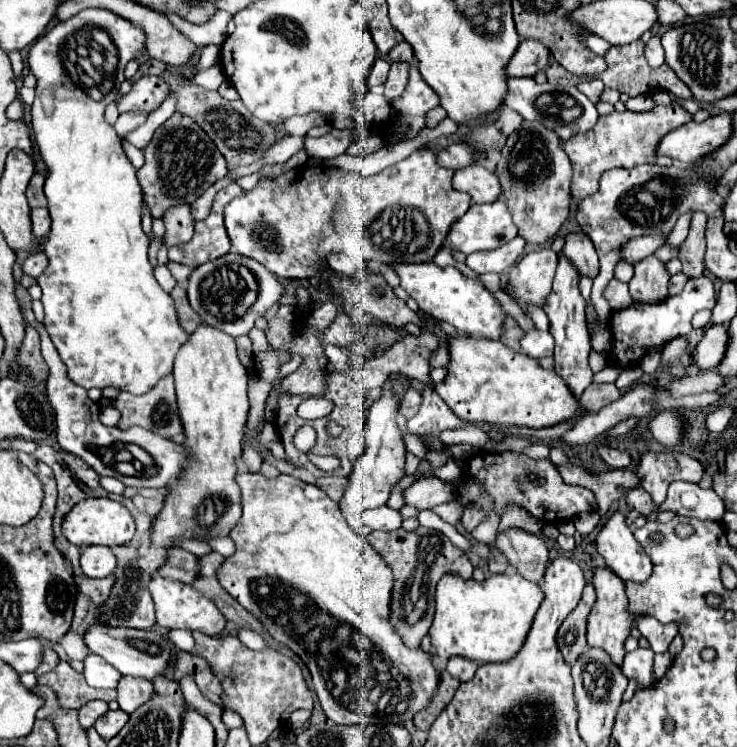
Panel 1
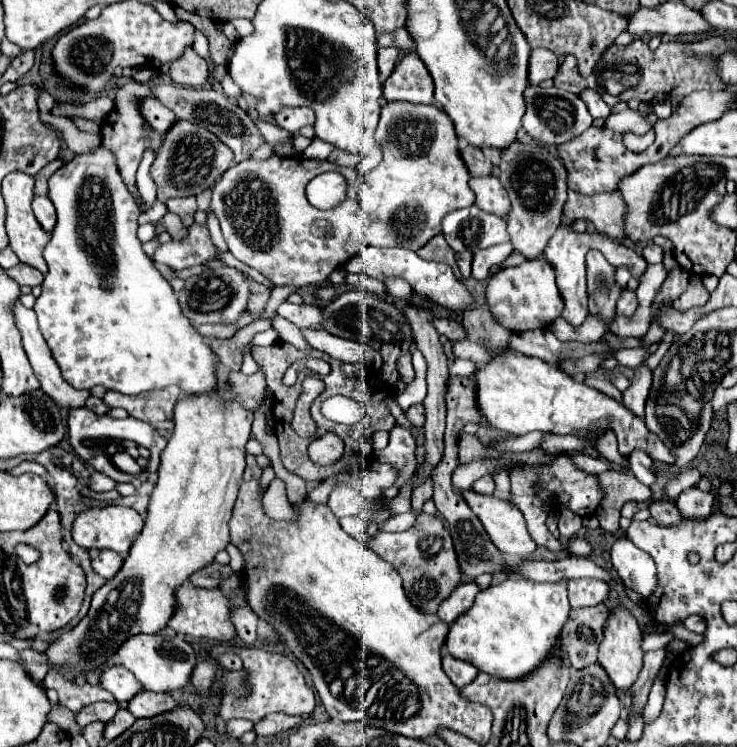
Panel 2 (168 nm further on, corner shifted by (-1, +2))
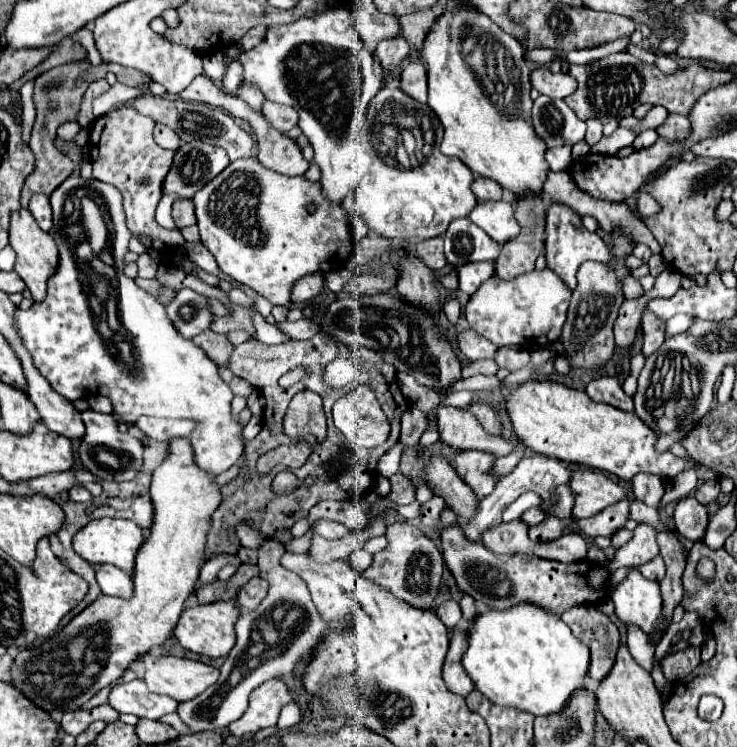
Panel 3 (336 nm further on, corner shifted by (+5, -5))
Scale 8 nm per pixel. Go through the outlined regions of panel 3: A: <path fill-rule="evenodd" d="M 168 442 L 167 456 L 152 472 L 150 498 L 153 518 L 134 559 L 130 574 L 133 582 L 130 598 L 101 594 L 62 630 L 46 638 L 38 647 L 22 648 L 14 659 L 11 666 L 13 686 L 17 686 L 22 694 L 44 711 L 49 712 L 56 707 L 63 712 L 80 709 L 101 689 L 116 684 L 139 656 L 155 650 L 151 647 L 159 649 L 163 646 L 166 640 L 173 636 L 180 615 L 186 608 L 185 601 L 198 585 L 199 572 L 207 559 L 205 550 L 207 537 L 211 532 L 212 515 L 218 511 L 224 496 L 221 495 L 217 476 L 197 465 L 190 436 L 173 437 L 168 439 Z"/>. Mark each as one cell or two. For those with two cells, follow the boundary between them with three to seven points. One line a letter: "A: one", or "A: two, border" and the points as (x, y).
A: one

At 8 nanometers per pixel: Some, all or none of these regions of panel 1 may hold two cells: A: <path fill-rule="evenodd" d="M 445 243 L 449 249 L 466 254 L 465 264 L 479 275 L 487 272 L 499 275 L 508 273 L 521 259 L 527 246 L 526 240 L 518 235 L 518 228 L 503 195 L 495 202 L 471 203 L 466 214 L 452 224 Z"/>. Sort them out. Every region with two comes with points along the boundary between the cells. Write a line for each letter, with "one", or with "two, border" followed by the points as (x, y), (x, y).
A: two, border (517, 235), (510, 241), (493, 249), (473, 251), (466, 254)

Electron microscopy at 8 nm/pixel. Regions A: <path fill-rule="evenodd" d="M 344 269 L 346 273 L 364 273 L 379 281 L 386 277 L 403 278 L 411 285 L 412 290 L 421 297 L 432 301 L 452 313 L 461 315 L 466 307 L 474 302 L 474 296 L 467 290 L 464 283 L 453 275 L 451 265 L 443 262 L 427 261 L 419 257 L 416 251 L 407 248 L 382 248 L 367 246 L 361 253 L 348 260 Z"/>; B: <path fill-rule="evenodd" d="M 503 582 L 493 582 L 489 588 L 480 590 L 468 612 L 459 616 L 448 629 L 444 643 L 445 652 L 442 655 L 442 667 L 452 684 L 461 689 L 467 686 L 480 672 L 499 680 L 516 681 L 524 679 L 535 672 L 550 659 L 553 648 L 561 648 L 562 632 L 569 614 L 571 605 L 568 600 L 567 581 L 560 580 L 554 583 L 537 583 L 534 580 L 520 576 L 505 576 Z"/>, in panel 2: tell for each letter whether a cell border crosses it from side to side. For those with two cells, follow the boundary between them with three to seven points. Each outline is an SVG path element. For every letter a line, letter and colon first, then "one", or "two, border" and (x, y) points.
A: one
B: two, border (445, 652), (458, 659), (472, 663), (480, 670)

